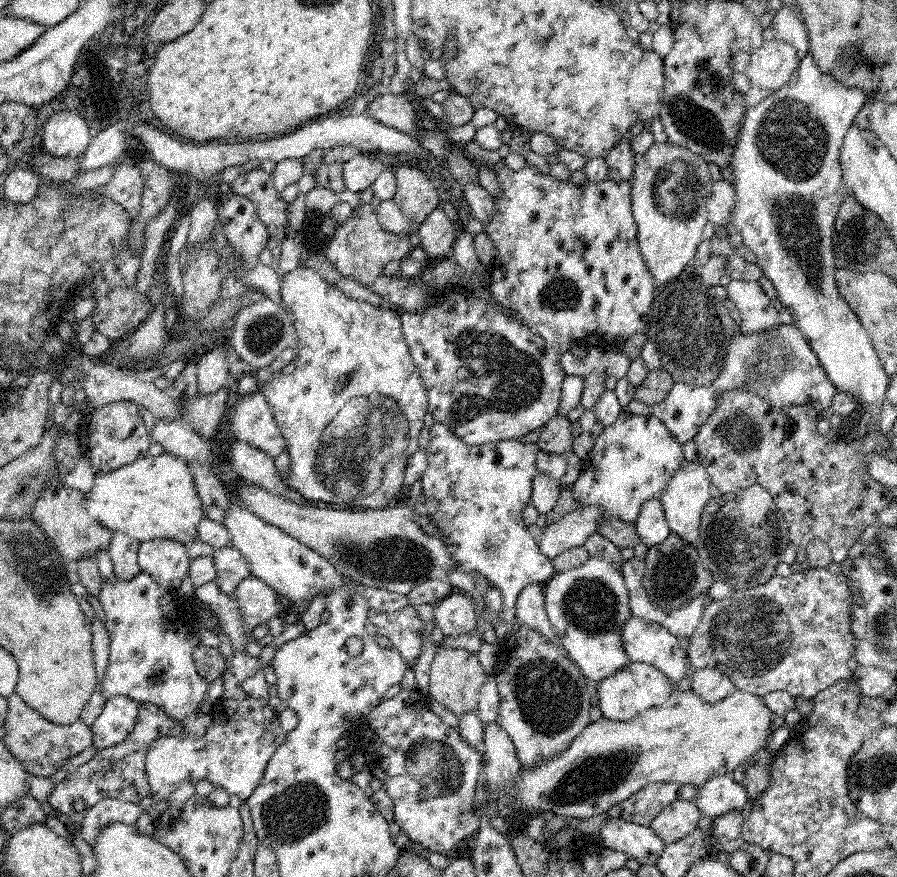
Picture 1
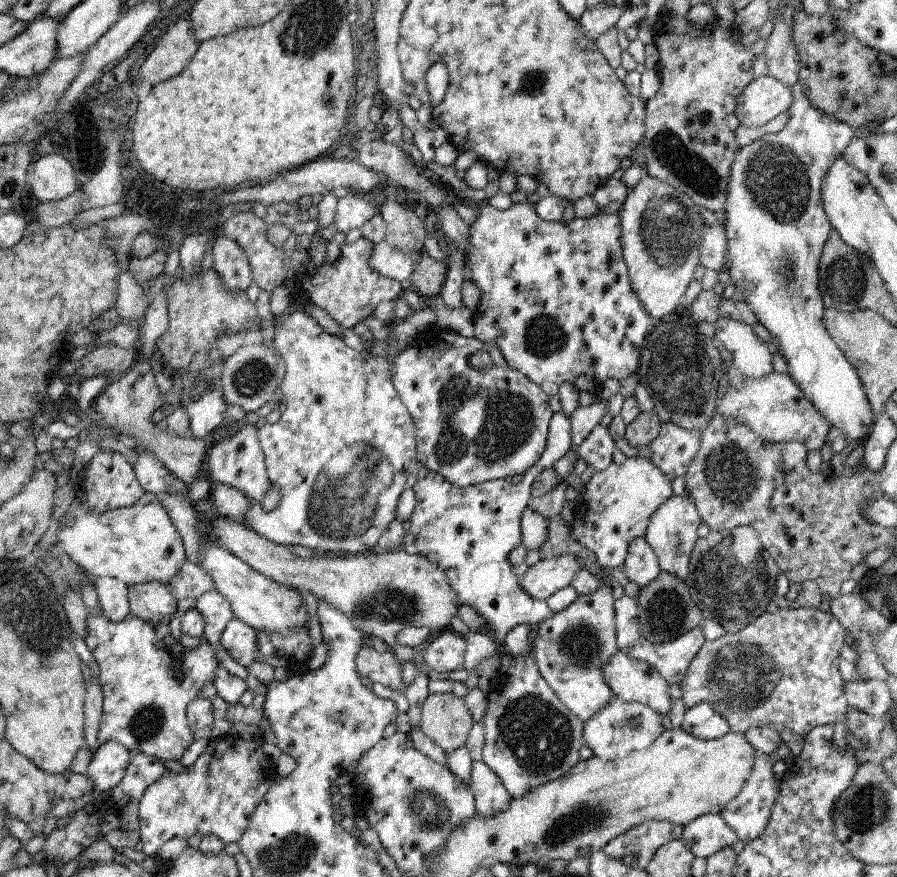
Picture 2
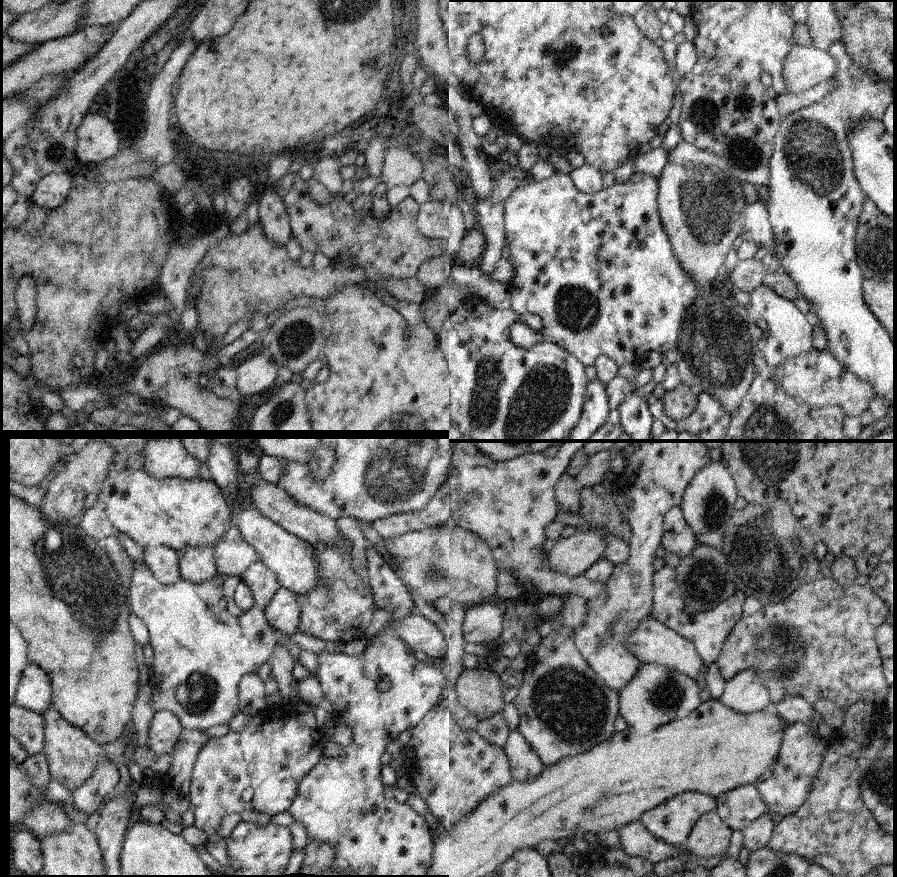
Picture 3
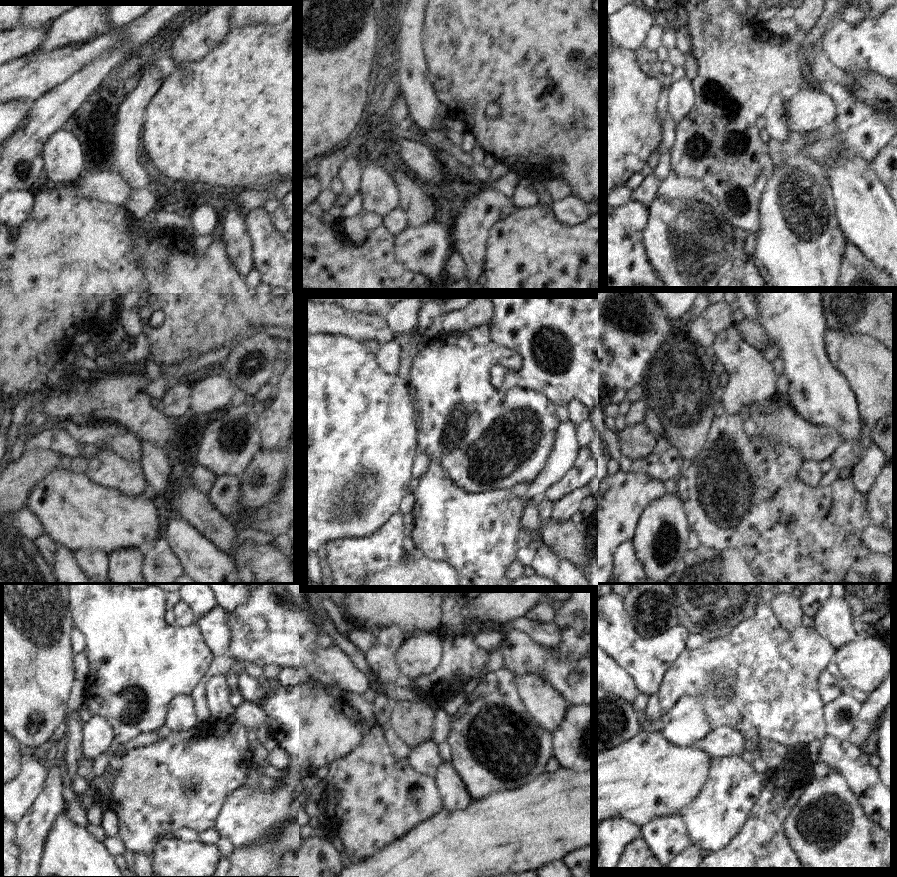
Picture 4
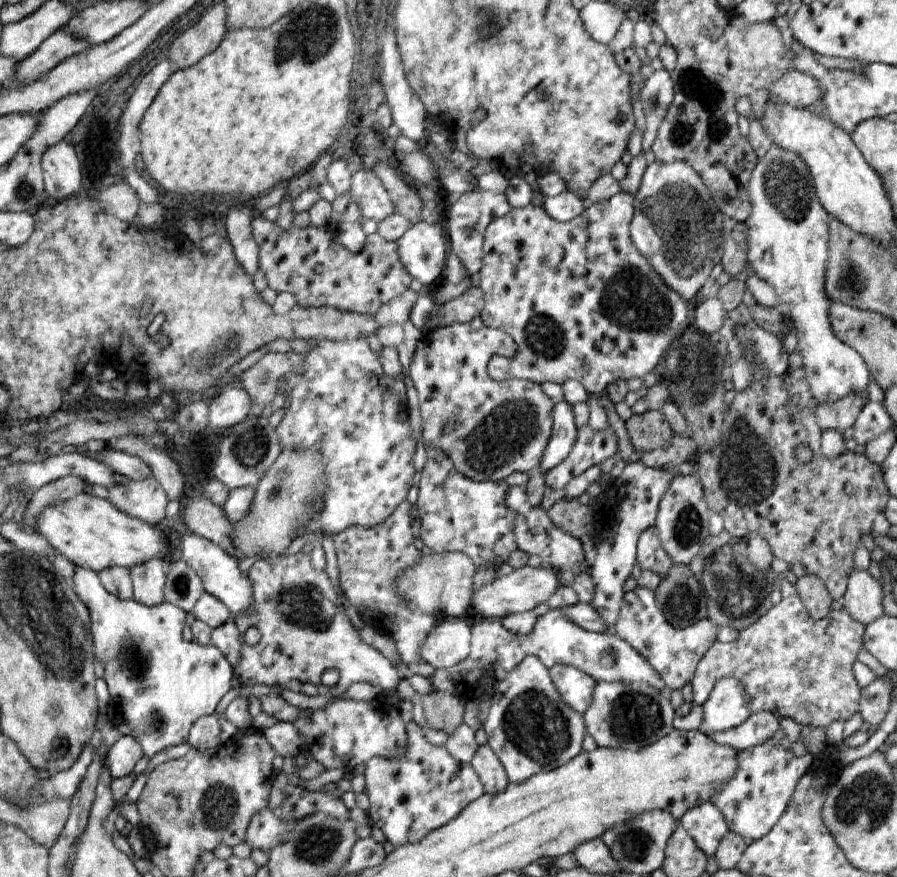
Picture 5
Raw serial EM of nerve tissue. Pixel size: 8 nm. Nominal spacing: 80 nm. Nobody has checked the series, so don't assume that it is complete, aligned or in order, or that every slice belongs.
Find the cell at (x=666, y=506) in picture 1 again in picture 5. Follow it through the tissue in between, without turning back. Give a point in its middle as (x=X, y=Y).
(x=682, y=518)

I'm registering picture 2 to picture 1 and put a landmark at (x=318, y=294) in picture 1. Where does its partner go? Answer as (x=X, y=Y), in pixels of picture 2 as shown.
(x=303, y=338)

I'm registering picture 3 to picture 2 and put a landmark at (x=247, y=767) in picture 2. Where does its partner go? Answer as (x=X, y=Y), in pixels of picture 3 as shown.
(x=296, y=736)

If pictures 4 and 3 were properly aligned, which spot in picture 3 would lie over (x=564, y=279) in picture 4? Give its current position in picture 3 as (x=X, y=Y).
(x=591, y=247)

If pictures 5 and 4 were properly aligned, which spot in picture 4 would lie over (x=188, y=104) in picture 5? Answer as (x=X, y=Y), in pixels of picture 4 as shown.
(x=197, y=95)

